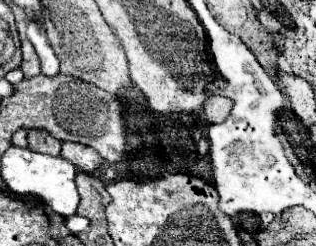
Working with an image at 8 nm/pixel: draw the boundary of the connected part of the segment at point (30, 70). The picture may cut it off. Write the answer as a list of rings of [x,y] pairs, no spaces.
[[[25,39],[25,41],[21,41],[21,51],[23,51],[23,63],[21,63],[21,71],[23,71],[23,75],[25,75],[27,79],[31,79],[31,77],[39,75],[39,73],[41,73],[41,69],[39,69],[37,53],[35,53],[33,45],[31,45],[27,39]]]

